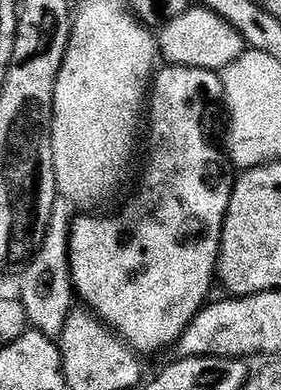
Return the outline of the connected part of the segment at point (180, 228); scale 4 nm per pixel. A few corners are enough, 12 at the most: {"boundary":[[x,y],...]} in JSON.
{"boundary":[[161,67],[160,149],[71,223],[75,295],[138,354],[209,303],[234,187],[217,73]]}

